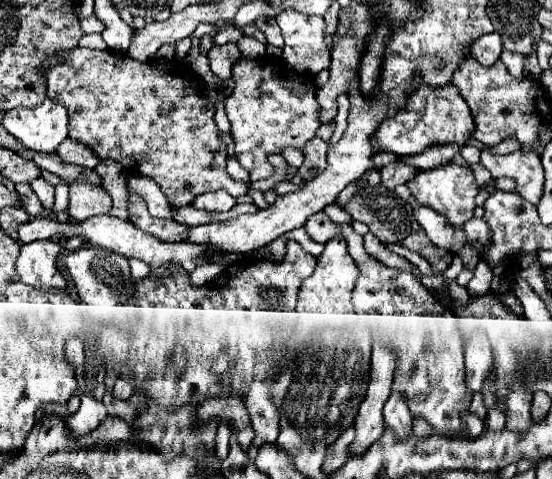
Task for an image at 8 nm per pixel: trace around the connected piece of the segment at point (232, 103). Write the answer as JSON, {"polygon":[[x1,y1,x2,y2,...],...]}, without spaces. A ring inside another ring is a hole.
{"polygon":[[240,58,232,66,232,80,234,80,234,90,230,96,226,96,224,106,226,106,226,116,232,126,232,138,236,146,236,156,240,164,248,170,250,182,256,180,266,180,274,174,274,166,270,164,268,156,270,154,280,154,284,148,298,148,304,150,306,142,310,142,320,126,320,104,316,100,316,84,308,80,308,76,296,74,288,70,286,66,262,58,262,60,252,60,252,58]]}

